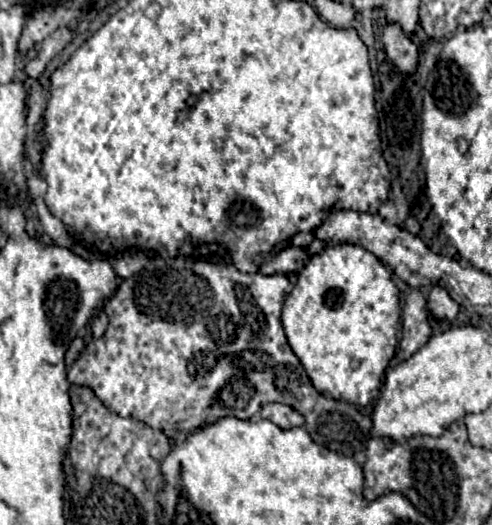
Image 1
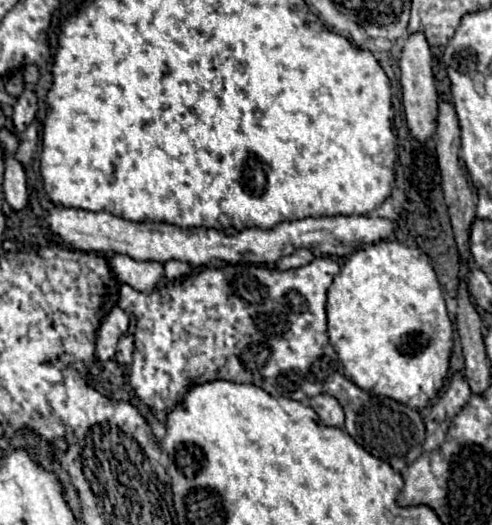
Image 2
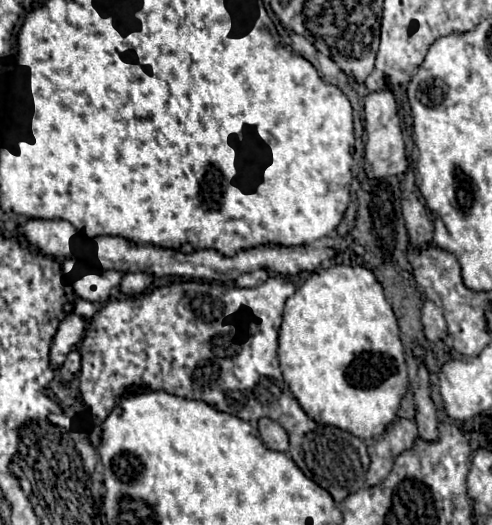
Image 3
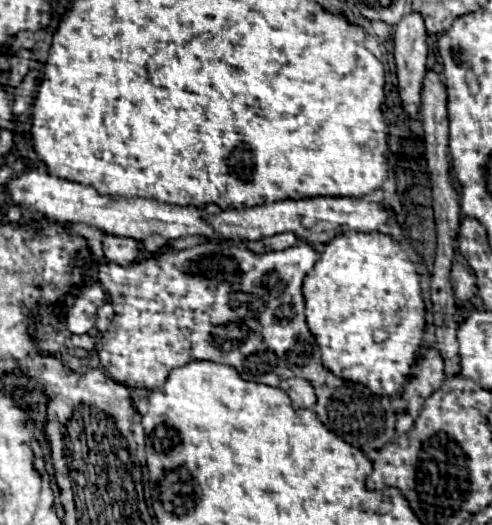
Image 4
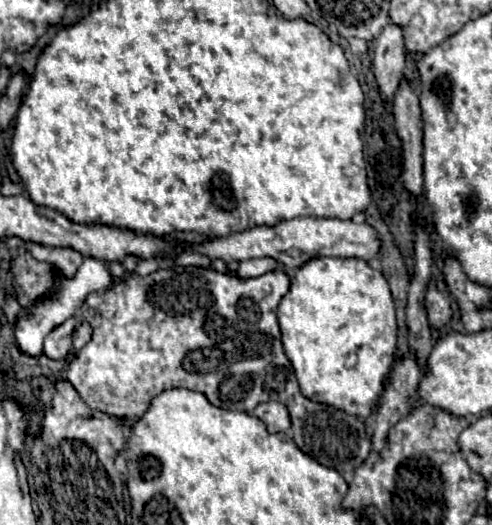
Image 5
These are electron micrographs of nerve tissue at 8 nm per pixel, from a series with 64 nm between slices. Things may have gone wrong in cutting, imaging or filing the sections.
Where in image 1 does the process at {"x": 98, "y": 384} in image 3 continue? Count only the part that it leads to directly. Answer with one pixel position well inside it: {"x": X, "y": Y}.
{"x": 188, "y": 342}

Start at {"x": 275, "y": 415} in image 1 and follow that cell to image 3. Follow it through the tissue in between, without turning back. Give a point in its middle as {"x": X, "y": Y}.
{"x": 275, "y": 438}

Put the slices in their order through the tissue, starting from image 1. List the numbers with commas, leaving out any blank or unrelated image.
1, 5, 4, 2, 3

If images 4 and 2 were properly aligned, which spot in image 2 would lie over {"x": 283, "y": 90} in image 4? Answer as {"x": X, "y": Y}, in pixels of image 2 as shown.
{"x": 293, "y": 107}

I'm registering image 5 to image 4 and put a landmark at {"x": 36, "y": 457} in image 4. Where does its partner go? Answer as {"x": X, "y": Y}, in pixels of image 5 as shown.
{"x": 13, "y": 482}

